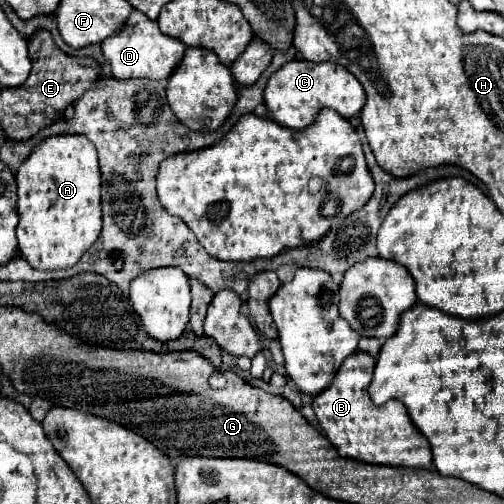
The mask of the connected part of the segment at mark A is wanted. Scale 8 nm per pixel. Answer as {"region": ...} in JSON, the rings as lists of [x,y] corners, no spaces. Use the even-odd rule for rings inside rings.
{"region":[[[55,134],[41,140],[23,160],[17,178],[17,240],[19,254],[35,270],[57,270],[73,266],[83,252],[97,240],[101,232],[101,172],[97,166],[97,150],[79,134]]]}

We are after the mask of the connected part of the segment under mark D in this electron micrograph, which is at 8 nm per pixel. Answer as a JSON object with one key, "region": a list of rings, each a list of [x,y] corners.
{"region":[[[133,10],[127,18],[127,24],[123,24],[123,30],[119,30],[119,34],[113,34],[111,38],[107,38],[107,42],[101,42],[101,52],[111,68],[113,78],[165,80],[165,78],[169,78],[169,74],[177,68],[179,60],[183,58],[185,46],[177,38],[167,38],[165,34],[161,34],[155,20],[147,18],[139,10]]]}

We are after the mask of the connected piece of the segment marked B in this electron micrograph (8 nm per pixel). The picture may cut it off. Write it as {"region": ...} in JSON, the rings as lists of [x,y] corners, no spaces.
{"region":[[[355,350],[341,368],[335,372],[333,382],[319,394],[313,396],[315,416],[333,442],[339,456],[363,460],[367,464],[389,464],[389,466],[409,466],[409,468],[429,468],[431,466],[431,446],[427,438],[413,426],[403,402],[391,400],[383,406],[375,406],[367,394],[371,382],[375,360],[361,350]]]}

